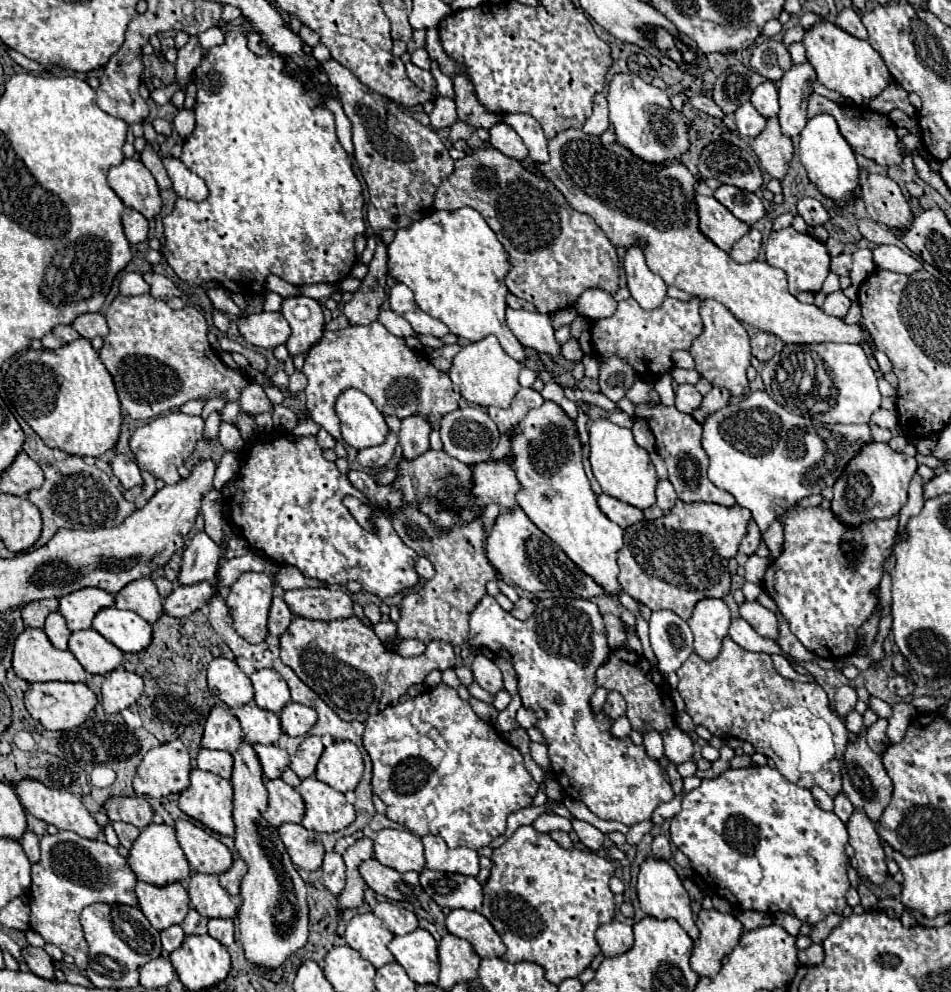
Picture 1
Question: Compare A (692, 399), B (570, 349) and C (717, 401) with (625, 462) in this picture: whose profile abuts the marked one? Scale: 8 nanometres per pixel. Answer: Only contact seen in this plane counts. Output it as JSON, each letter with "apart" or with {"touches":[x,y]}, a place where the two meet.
{"A":"apart","B":"apart","C":"apart"}

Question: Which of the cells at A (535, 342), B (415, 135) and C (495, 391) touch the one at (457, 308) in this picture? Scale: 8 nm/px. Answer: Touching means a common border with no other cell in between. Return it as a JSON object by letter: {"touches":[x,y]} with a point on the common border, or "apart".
{"A":{"touches":[511,330]},"B":{"touches":[415,220]},"C":{"touches":[500,345]}}

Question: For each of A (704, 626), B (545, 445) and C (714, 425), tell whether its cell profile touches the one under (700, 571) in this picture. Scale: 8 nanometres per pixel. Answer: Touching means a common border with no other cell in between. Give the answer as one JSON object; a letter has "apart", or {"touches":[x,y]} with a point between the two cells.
{"A":{"touches":[699,600]},"B":{"touches":[616,561]},"C":{"touches":[745,508]}}

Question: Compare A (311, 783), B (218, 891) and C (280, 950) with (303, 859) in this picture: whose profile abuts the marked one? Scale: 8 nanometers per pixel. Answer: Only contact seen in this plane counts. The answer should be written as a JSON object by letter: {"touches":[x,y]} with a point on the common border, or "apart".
{"A":{"touches":[310,829]},"B":"apart","C":{"touches":[286,850]}}

